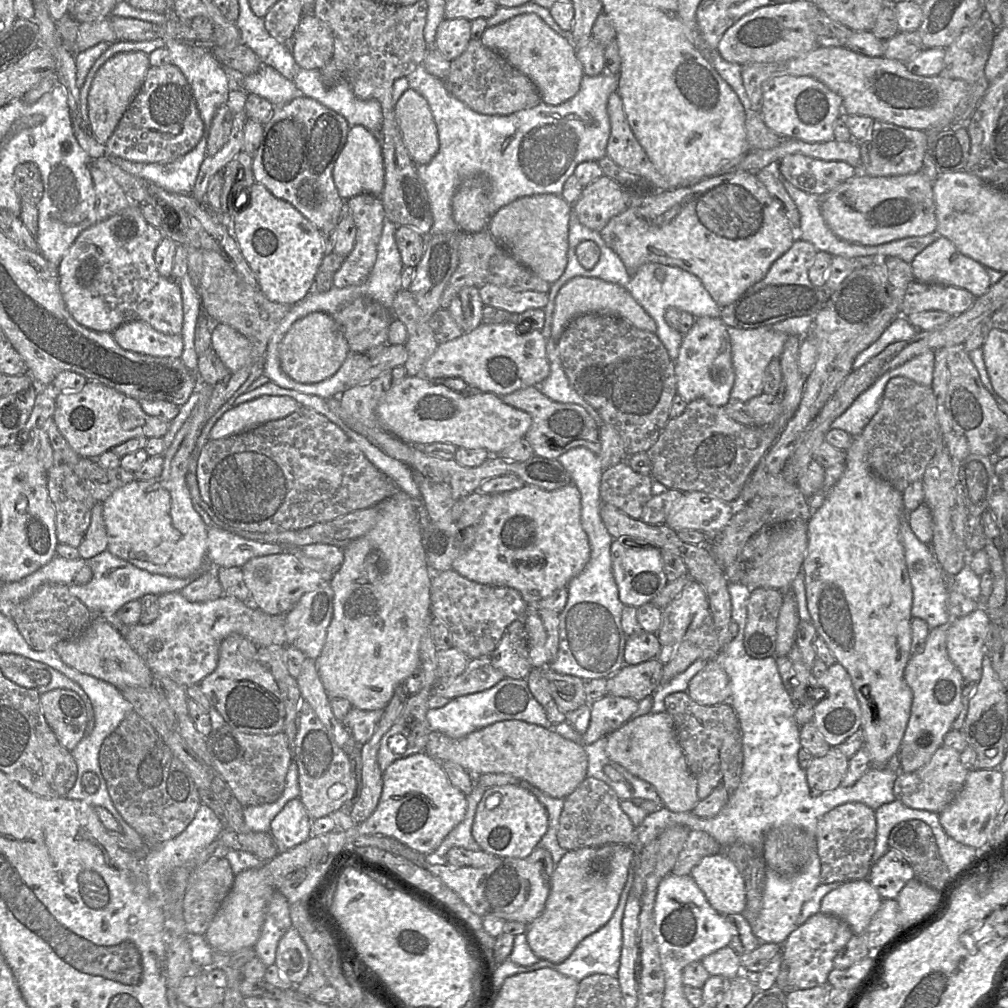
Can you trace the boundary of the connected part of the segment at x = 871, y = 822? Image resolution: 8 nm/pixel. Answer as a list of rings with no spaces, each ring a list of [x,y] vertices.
[[[860,802],[839,805],[821,817],[816,842],[820,859],[820,883],[845,883],[867,879],[875,848],[875,810]]]

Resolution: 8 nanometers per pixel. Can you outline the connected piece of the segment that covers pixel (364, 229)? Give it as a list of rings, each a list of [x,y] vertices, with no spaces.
[[[358,194],[345,202],[344,212],[349,212],[357,227],[356,242],[351,253],[333,276],[333,286],[346,288],[365,283],[377,260],[378,245],[382,236],[386,213],[381,197],[372,194]]]

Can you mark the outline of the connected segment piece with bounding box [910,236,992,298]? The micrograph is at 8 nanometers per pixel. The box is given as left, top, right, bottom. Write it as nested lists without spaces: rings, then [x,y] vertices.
[[[943,236],[918,253],[910,263],[914,279],[922,283],[955,286],[966,289],[975,298],[985,294],[992,285],[986,268],[974,259],[960,253],[955,245]]]

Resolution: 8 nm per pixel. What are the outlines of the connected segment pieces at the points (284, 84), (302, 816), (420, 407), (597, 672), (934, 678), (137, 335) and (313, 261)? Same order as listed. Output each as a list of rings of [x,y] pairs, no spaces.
[[[262,65],[257,72],[248,75],[235,69],[225,71],[230,76],[230,90],[242,88],[248,94],[256,93],[268,99],[274,107],[282,106],[304,95],[292,80],[267,65]]]
[[[299,798],[288,801],[270,824],[270,834],[280,851],[306,841],[311,833],[312,819]]]
[[[423,374],[392,381],[377,407],[377,417],[385,431],[407,443],[423,446],[446,442],[457,448],[485,449],[491,455],[498,455],[524,437],[532,424],[527,412],[505,404],[493,393],[472,389],[459,392],[428,380]]]
[[[575,447],[557,458],[569,473],[581,494],[581,524],[588,536],[590,559],[583,571],[567,585],[567,603],[559,614],[558,652],[549,669],[585,681],[608,678],[624,666],[627,636],[621,625],[625,606],[619,599],[612,571],[611,545],[613,537],[600,516],[600,481],[603,469],[596,454],[585,447]]]
[[[948,624],[930,629],[923,652],[910,656],[904,669],[904,680],[912,691],[910,716],[898,751],[904,773],[913,772],[929,762],[961,709],[963,677],[947,653],[947,629]]]
[[[143,321],[125,323],[112,332],[125,350],[154,357],[181,358],[184,341],[181,335],[167,335]]]
[[[256,182],[248,192],[249,207],[235,213],[231,232],[267,299],[293,305],[313,290],[325,257],[322,232],[292,204],[275,197],[263,184]]]

